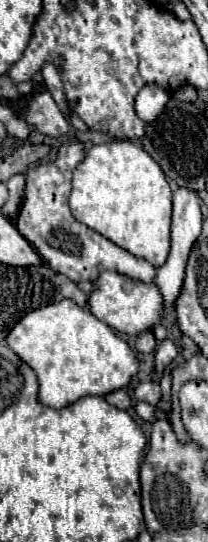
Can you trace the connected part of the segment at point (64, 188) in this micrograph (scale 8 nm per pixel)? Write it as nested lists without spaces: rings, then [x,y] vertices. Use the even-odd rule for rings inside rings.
[[[77,141],[59,147],[57,159],[31,167],[25,175],[25,199],[17,217],[19,233],[33,245],[45,265],[55,273],[67,275],[71,281],[93,281],[103,269],[151,283],[155,279],[155,267],[111,243],[97,231],[79,223],[69,211],[69,193],[71,193],[71,175],[77,163],[83,159],[83,147]]]

